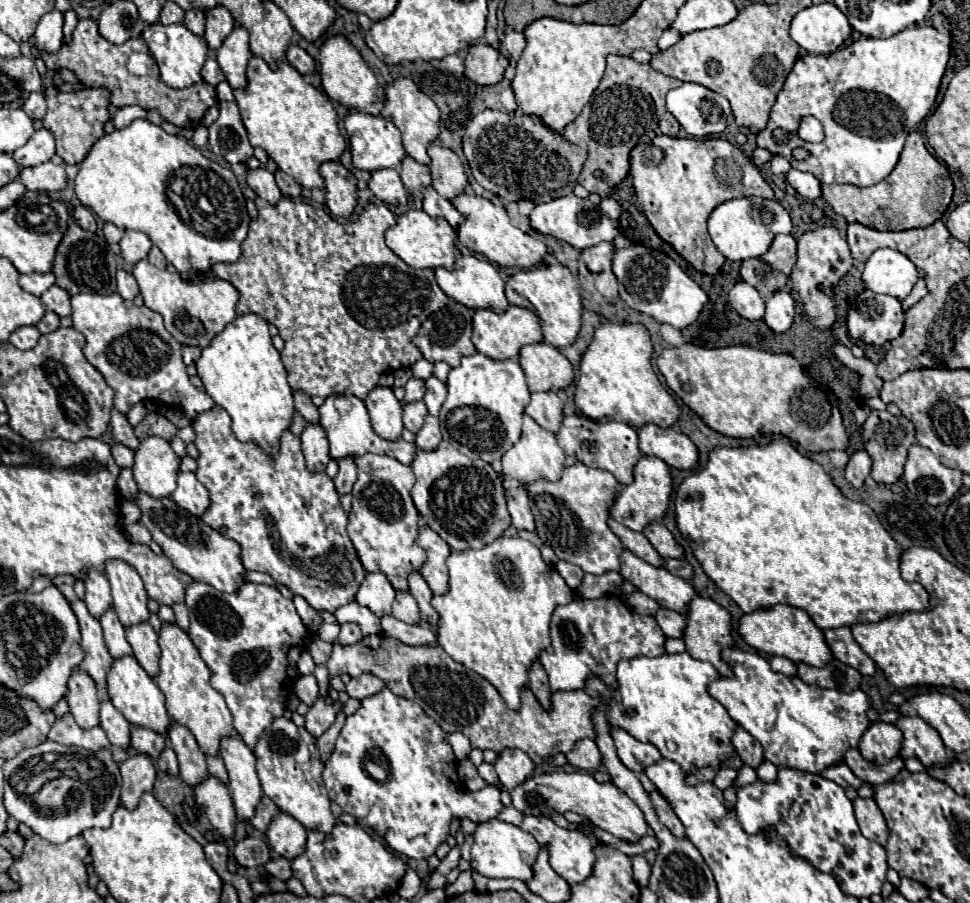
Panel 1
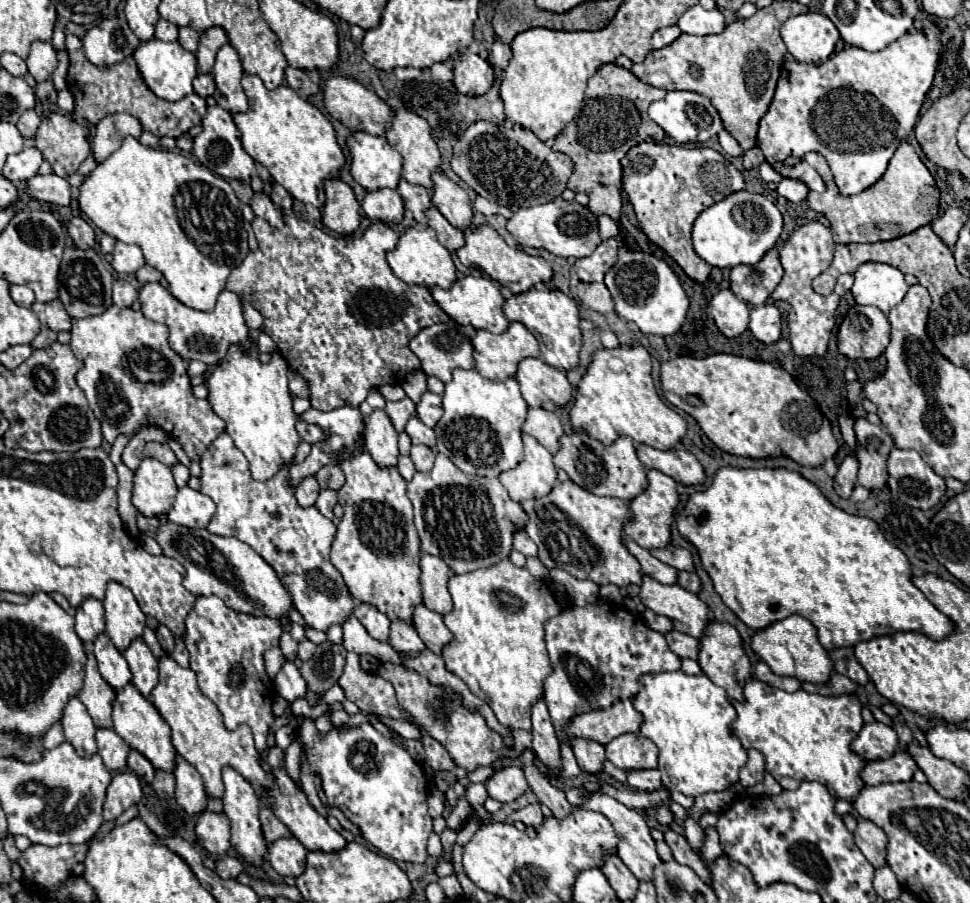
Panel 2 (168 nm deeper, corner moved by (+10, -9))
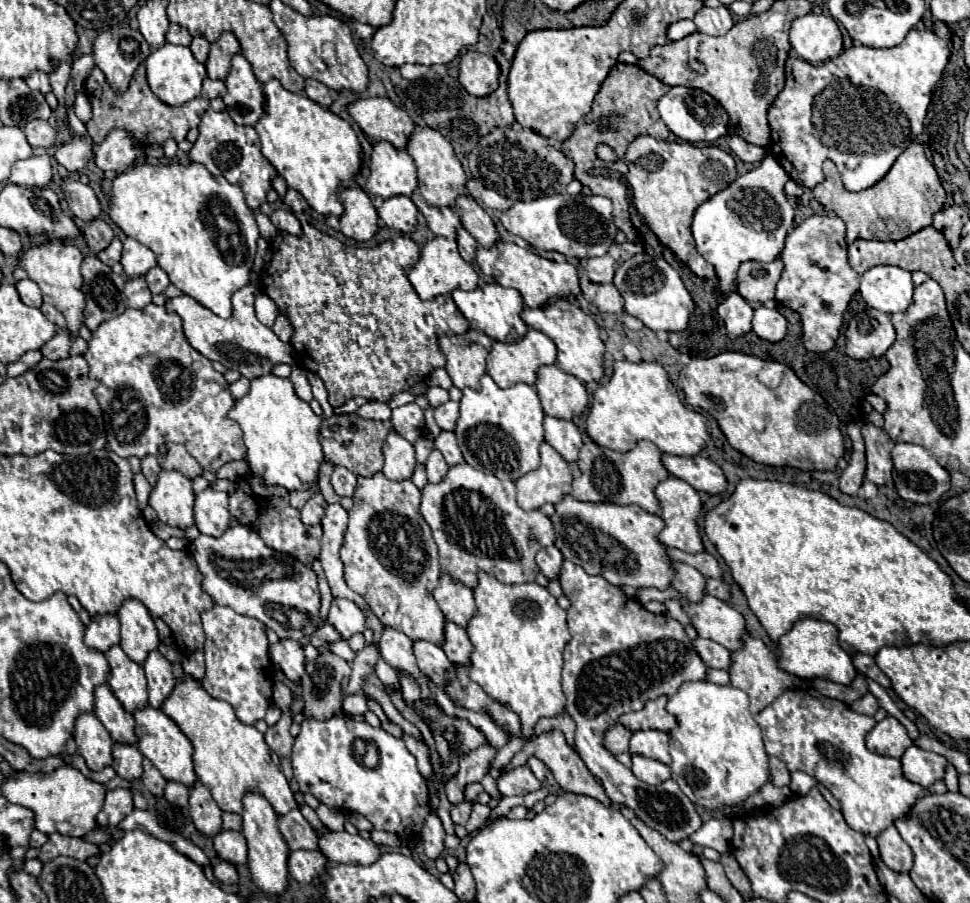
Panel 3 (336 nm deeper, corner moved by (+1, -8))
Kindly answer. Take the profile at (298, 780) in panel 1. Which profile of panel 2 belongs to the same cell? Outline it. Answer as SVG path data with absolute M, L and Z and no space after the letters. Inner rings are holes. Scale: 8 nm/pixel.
M271 747L269 755L267 755L267 763L273 767L273 777L275 777L275 785L263 795L263 799L271 805L271 809L275 811L275 815L291 829L291 833L309 849L309 851L339 851L347 845L345 837L341 837L341 833L337 833L335 829L329 827L327 819L321 817L317 811L313 811L313 807L307 803L305 793L293 783L293 779L287 775L285 765L283 765L283 751L277 747Z

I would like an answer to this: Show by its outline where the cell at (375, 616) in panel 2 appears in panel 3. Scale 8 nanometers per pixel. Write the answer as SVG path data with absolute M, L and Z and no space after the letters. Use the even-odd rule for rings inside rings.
M384 626L382 638L380 638L380 654L392 668L398 668L414 676L414 680L420 684L422 700L434 698L426 686L424 674L416 666L416 658L412 654L412 640L408 636L404 636L400 630L394 630L392 626Z

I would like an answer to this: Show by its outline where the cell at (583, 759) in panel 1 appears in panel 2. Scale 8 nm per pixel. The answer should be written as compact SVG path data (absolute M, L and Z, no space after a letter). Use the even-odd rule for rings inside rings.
M577 737L573 741L573 753L575 753L581 769L585 769L589 773L599 773L603 769L605 759L607 759L605 745L597 743L593 739L583 739L583 737Z

